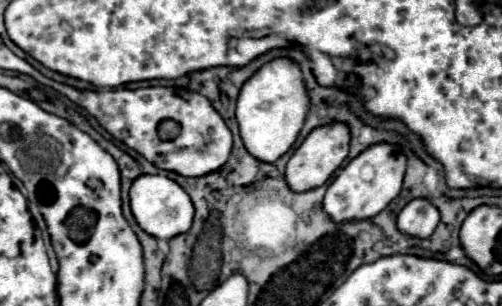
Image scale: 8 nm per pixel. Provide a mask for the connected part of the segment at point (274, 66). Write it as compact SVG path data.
M278 58L264 64L240 90L236 120L240 126L240 136L246 150L262 162L276 162L282 154L290 150L296 142L296 134L300 132L306 112L308 112L308 96L304 82L300 78L300 68L286 60Z

